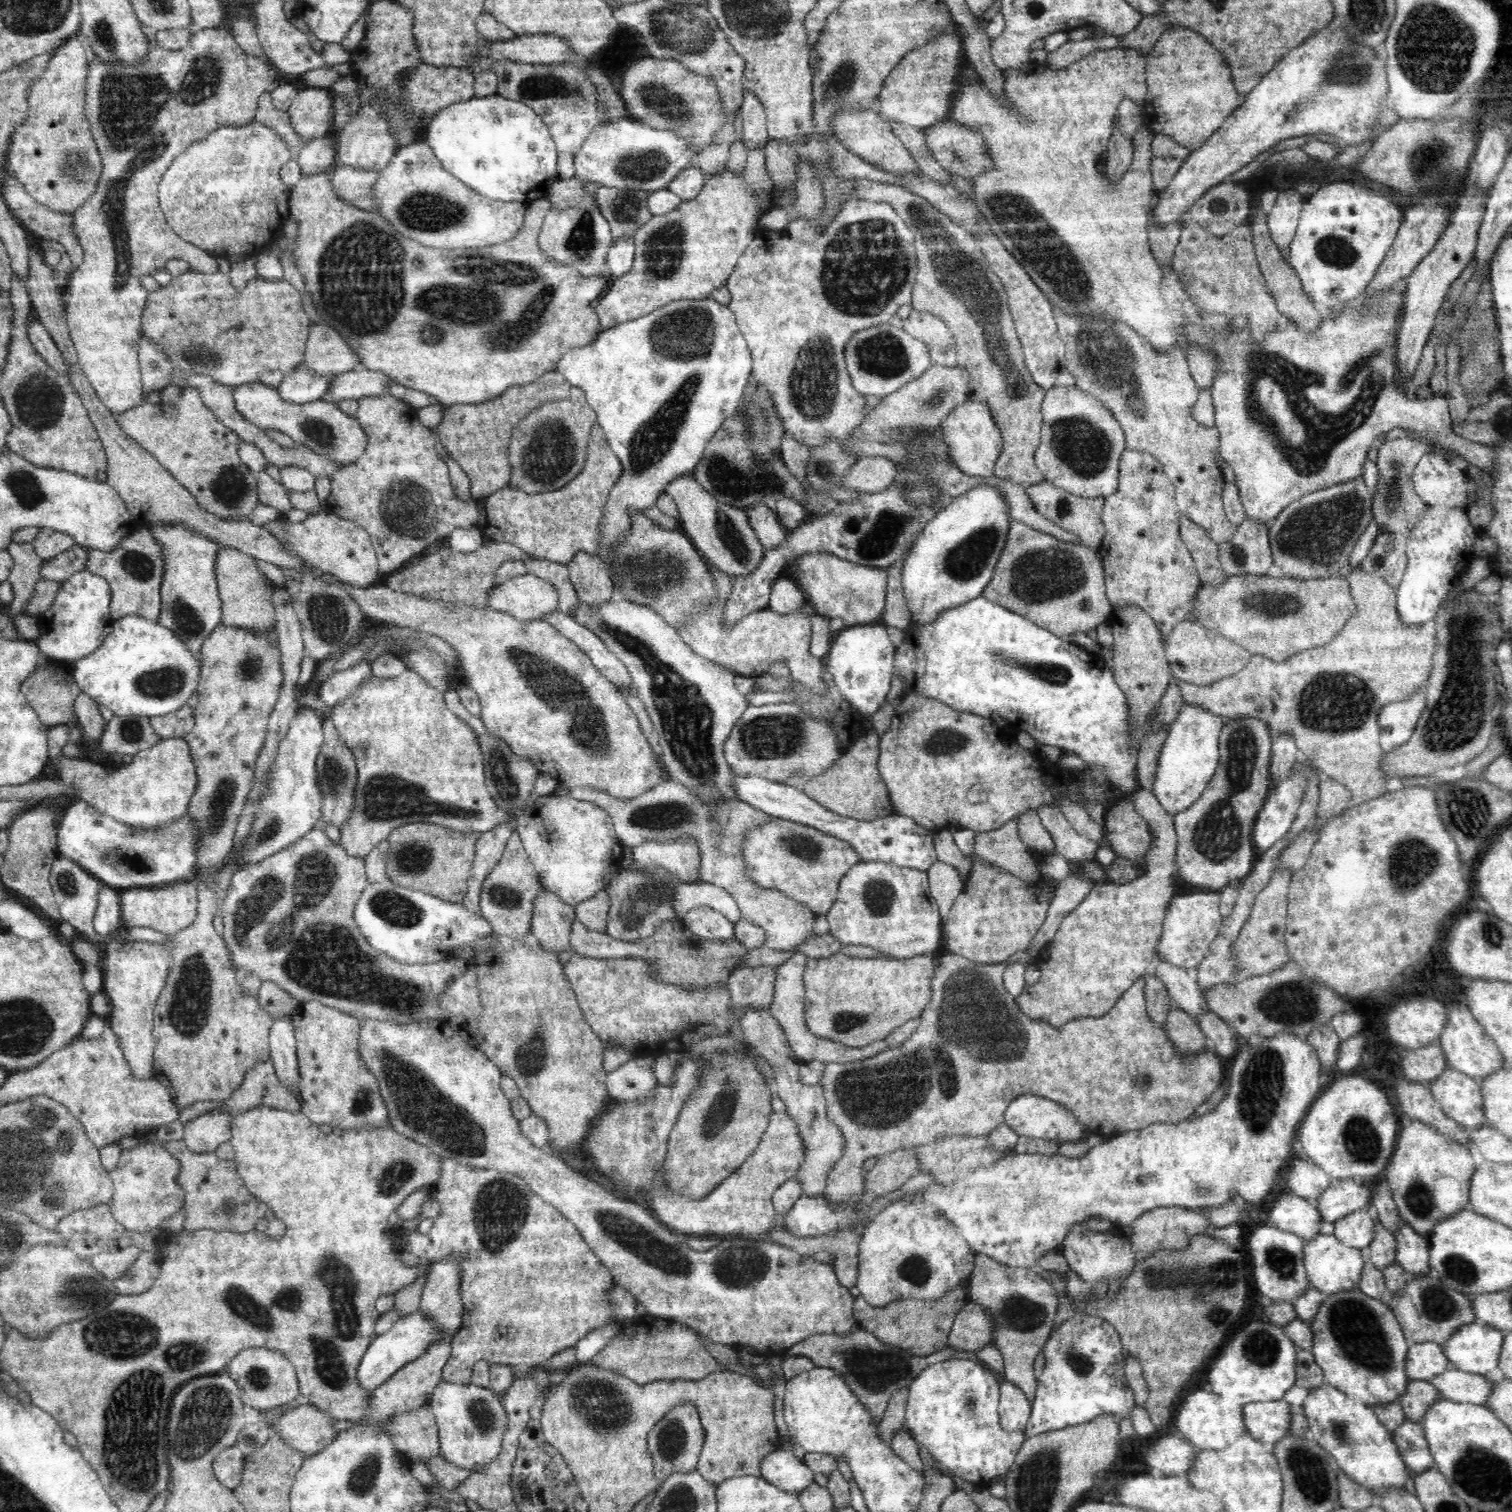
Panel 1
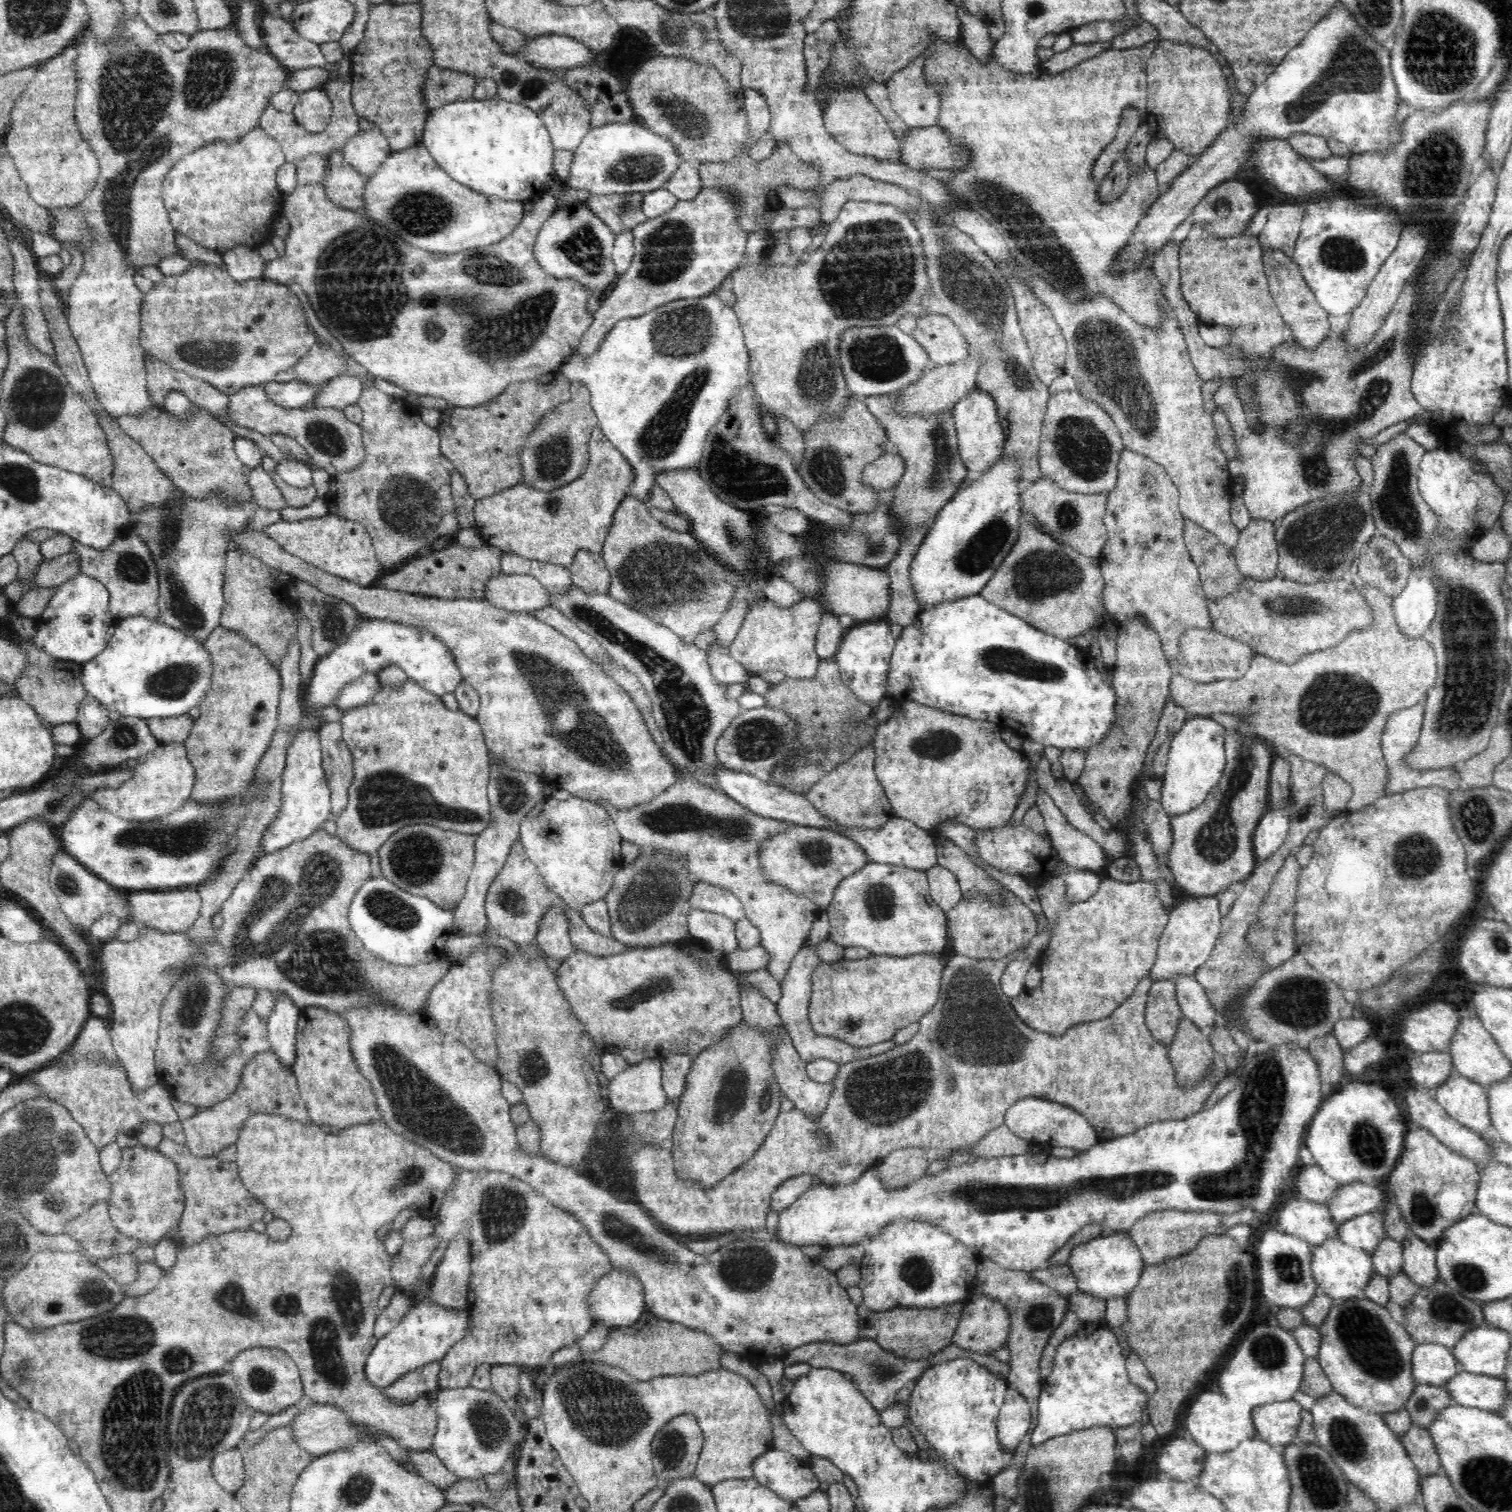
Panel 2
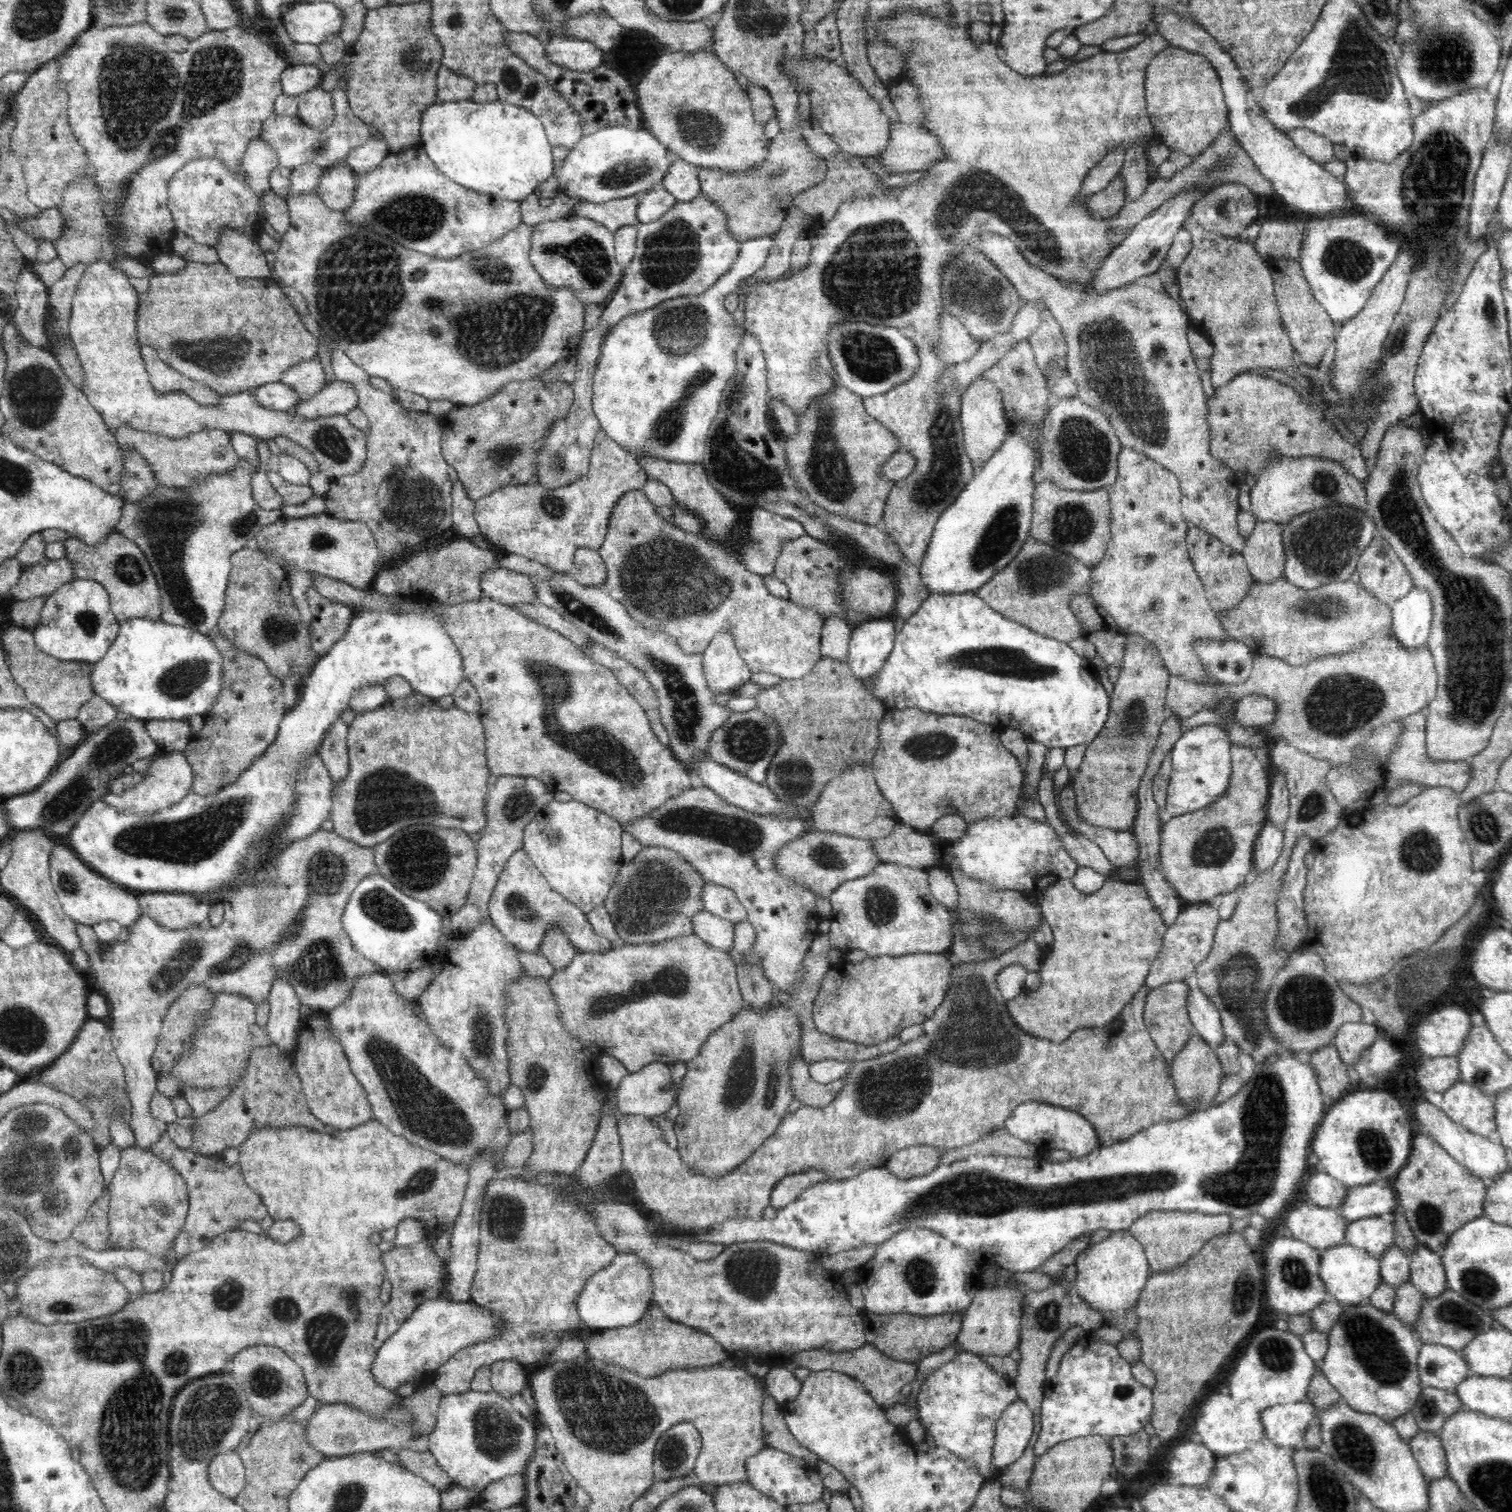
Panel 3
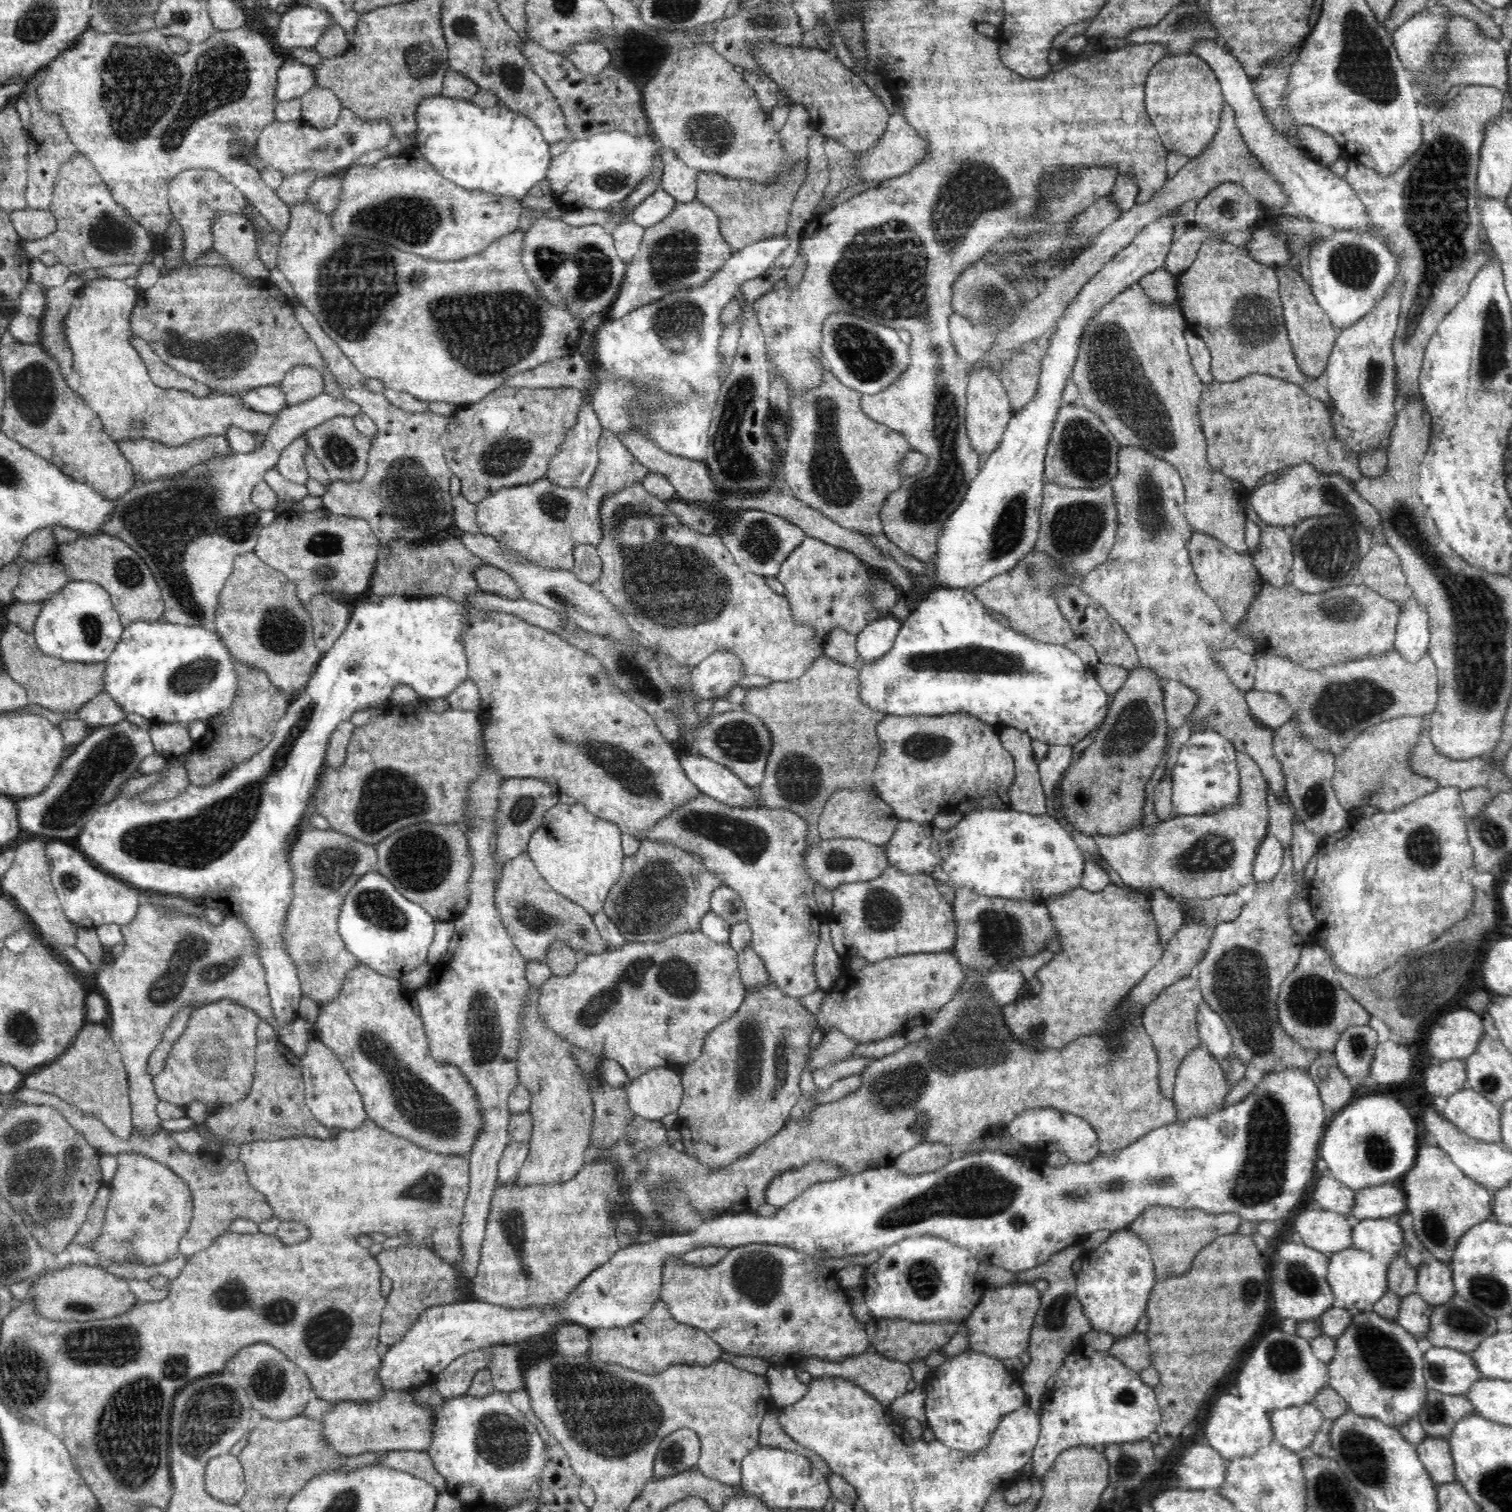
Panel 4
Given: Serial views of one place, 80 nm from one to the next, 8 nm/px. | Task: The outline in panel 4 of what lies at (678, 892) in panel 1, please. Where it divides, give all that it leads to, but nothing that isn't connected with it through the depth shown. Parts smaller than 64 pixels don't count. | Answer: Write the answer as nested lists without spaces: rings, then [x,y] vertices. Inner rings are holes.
[[[726,885],[712,892],[710,910],[731,925],[747,920],[747,908],[744,901],[742,901],[742,897]]]

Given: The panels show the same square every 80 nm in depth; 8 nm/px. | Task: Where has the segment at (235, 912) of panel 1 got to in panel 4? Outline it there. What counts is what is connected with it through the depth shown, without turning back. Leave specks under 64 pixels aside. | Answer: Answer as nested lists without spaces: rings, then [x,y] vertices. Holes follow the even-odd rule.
[[[315,828],[299,832],[292,850],[293,895],[292,904],[284,918],[284,945],[288,957],[296,965],[296,973],[306,995],[322,1006],[338,998],[345,973],[360,965],[359,960],[346,948],[339,933],[338,915],[344,897],[356,886],[364,874],[378,871],[378,853],[375,845],[353,839],[347,834]],[[164,896],[158,901],[142,902],[139,904],[136,916],[132,922],[121,925],[124,949],[112,960],[112,963],[103,965],[95,970],[96,984],[101,994],[104,994],[110,1013],[109,1035],[122,1057],[126,1074],[128,1075],[129,1100],[133,1129],[142,1135],[150,1136],[162,1131],[160,1116],[157,1114],[157,1098],[153,1075],[147,1072],[147,1064],[152,1051],[160,1044],[164,1030],[172,1018],[184,1006],[197,1006],[199,1009],[209,1003],[228,998],[240,1006],[253,1010],[260,1020],[265,1020],[276,1028],[274,1009],[267,987],[267,980],[262,961],[257,956],[259,944],[253,938],[251,930],[243,923],[241,916],[236,918],[228,914],[219,925],[212,925],[204,917],[206,906],[198,904],[189,898]]]

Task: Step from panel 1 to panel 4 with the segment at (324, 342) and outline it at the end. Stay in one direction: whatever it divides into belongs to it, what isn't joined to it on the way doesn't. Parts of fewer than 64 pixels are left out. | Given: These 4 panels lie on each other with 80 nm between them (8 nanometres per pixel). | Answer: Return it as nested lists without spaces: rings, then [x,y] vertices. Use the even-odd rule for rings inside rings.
[[[298,366],[287,372],[278,384],[286,397],[286,407],[297,406],[324,392],[324,377],[311,366]]]

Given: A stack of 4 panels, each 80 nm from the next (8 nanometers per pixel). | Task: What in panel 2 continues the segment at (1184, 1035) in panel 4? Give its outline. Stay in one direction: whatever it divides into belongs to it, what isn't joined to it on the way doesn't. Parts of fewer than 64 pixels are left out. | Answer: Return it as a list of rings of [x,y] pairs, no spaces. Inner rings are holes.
[[[1171,980],[1152,981],[1145,1006],[1145,1023],[1151,1035],[1164,1046],[1172,1046],[1182,1016],[1176,983]]]

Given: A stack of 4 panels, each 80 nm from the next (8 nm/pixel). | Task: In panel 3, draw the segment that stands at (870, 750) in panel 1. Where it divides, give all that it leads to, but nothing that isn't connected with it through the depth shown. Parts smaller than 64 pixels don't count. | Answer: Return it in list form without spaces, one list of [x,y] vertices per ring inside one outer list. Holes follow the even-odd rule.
[[[855,763],[854,768],[842,772],[824,786],[820,798],[814,802],[812,810],[814,828],[820,832],[831,832],[866,840],[882,840],[892,834],[898,818],[891,802],[881,793],[873,776],[870,764]]]

